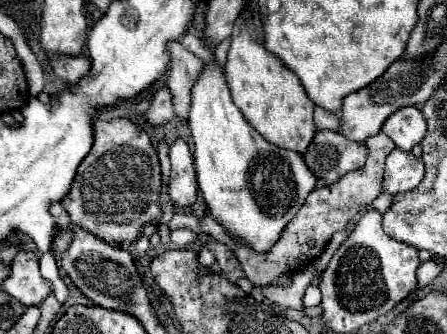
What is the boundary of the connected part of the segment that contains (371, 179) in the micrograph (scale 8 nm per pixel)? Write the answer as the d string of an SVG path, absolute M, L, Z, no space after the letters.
M378 134L378 136L370 136L370 140L366 140L366 148L368 148L368 156L366 156L366 164L360 170L348 172L344 174L336 184L332 186L318 186L310 192L310 196L306 198L306 202L302 204L302 208L298 210L298 214L286 224L286 228L282 230L278 242L264 254L256 252L254 248L250 248L248 244L242 244L242 240L230 236L230 232L212 216L206 214L202 218L194 216L194 214L174 214L174 218L170 220L170 230L176 228L188 228L196 234L208 234L214 240L226 244L240 260L248 280L254 286L266 286L270 282L274 282L278 276L294 272L298 268L302 268L304 264L312 262L316 256L322 254L324 246L328 244L328 240L332 238L334 232L342 230L350 218L356 216L358 206L360 204L372 204L374 198L382 192L382 174L384 174L384 160L390 154L390 150L394 150L394 142L386 136L386 134Z

